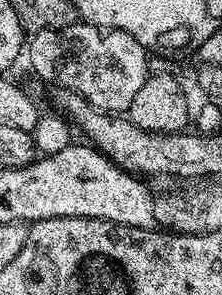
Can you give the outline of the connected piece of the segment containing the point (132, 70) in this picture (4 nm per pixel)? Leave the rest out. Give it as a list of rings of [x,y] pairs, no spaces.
[[[82,20],[66,26],[30,35],[25,58],[31,61],[36,76],[43,82],[56,82],[56,87],[77,92],[89,100],[93,108],[106,110],[112,116],[127,112],[149,75],[148,50],[136,38],[129,36],[129,32],[105,30]]]

